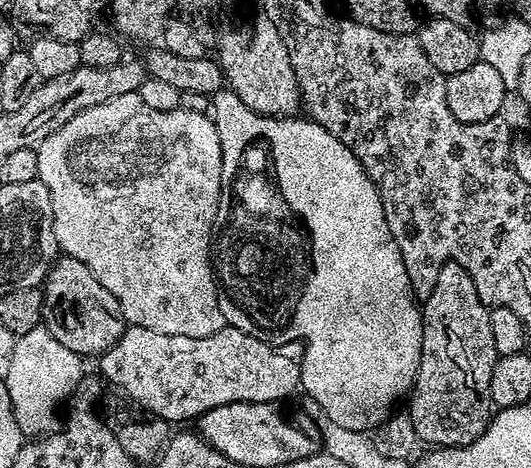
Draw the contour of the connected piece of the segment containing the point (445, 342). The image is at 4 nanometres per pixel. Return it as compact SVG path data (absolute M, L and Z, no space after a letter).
M445 263L439 269L435 289L423 300L421 312L421 360L417 370L417 381L408 396L407 414L414 427L416 438L430 448L465 447L485 432L491 412L491 369L499 358L495 349L495 340L491 334L489 308L479 297L475 281L458 263Z

